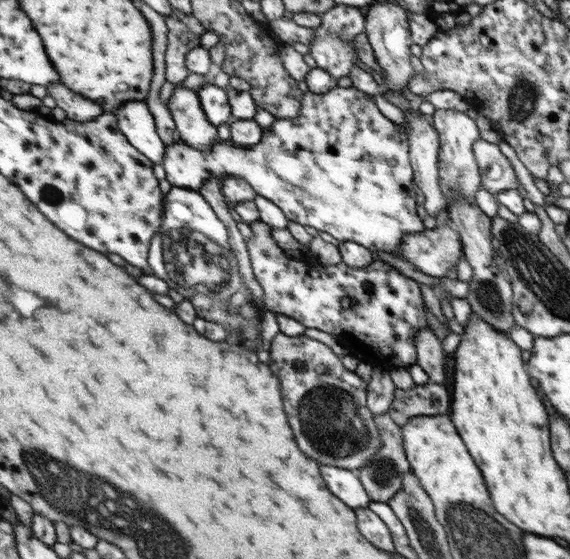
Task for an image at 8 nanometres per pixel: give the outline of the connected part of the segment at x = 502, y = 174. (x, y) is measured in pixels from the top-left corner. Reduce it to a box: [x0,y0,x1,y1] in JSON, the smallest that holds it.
[472,138,520,194]

